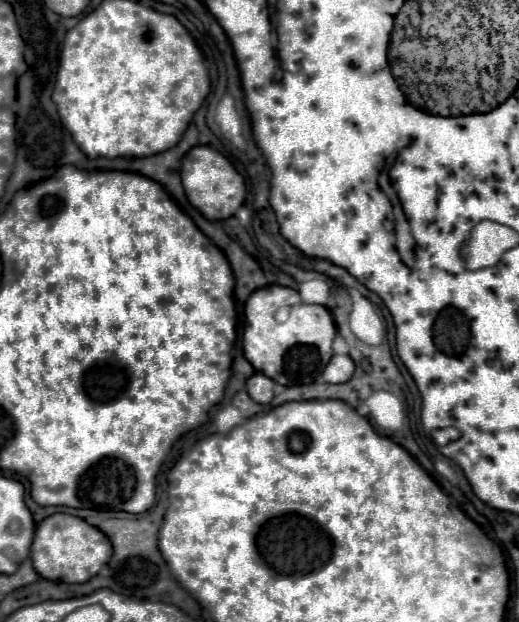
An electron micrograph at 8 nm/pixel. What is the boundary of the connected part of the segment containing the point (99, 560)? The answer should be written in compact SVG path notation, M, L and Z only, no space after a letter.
M54 514L38 524L30 556L34 570L42 578L66 584L80 584L96 576L98 570L108 562L108 558L112 556L112 544L106 538L106 534L86 524L82 518L68 514Z

